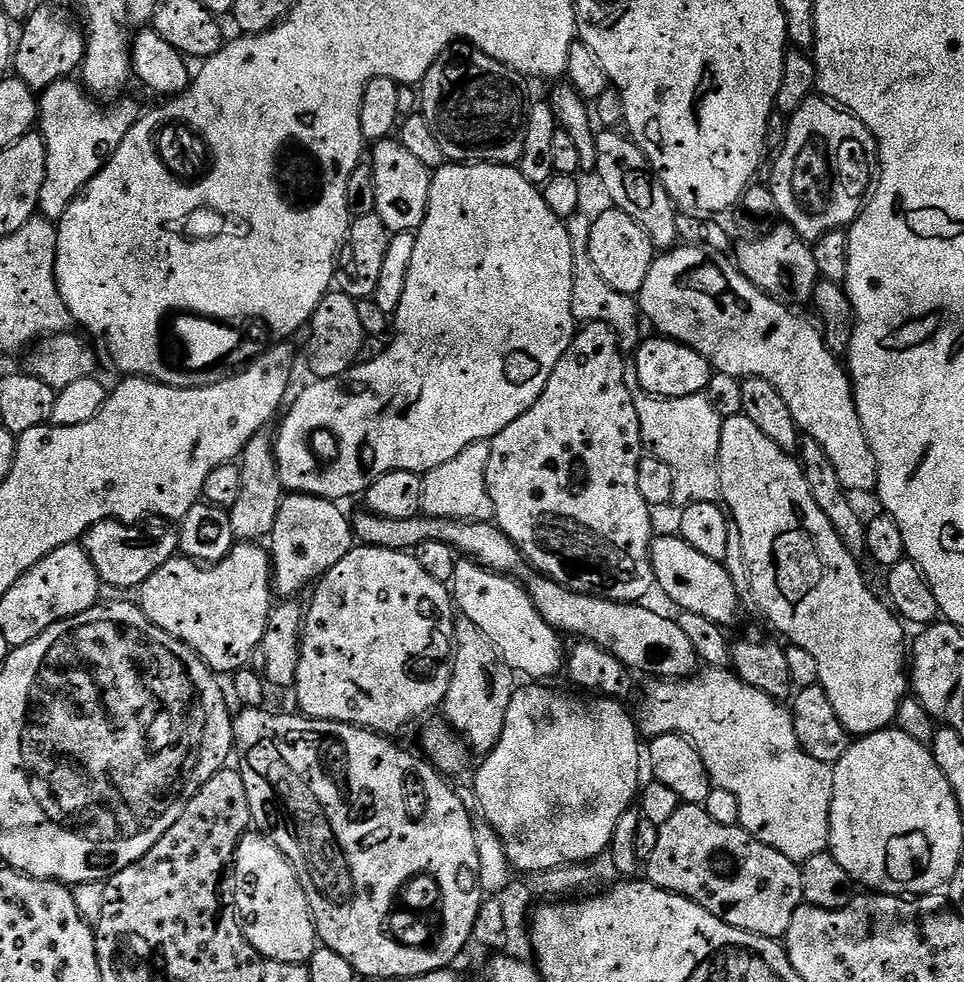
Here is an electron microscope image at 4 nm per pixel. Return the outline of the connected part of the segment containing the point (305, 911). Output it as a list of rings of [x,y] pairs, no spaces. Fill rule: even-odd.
[[[252,830],[240,840],[236,848],[234,861],[234,876],[236,872],[236,912],[243,930],[244,937],[258,950],[258,954],[265,960],[274,962],[294,962],[307,964],[318,947],[316,923],[312,921],[310,902],[306,902],[306,890],[302,890],[302,882],[298,882],[298,874],[294,866],[284,857],[282,850],[274,846],[267,836]]]

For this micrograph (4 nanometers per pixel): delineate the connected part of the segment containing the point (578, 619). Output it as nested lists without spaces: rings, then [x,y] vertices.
[[[529,571],[526,587],[538,614],[546,618],[546,622],[557,632],[576,636],[581,641],[589,644],[596,644],[600,648],[615,656],[625,668],[652,676],[648,678],[663,678],[666,680],[682,680],[697,671],[698,661],[694,646],[686,638],[682,631],[682,626],[676,624],[675,619],[670,615],[663,616],[660,612],[655,612],[652,608],[643,608],[645,605],[640,602],[621,602],[619,600],[605,600],[603,596],[587,596],[581,592],[573,592],[571,588],[565,588],[564,585],[552,580],[548,576],[541,576],[539,572]]]

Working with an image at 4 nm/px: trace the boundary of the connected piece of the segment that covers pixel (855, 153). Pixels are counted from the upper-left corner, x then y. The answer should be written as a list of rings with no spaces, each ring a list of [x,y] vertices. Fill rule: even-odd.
[[[814,94],[798,110],[787,117],[788,133],[784,147],[775,157],[770,187],[774,202],[778,202],[783,223],[809,242],[822,239],[826,234],[847,229],[858,219],[874,184],[874,165],[878,160],[876,139],[870,129],[846,108]]]

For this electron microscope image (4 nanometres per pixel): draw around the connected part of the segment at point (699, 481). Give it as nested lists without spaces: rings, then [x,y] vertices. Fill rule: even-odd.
[[[640,390],[635,393],[636,409],[638,410],[638,422],[640,423],[640,439],[643,447],[649,453],[658,458],[662,458],[662,462],[666,462],[666,466],[670,466],[670,470],[674,470],[674,498],[672,504],[678,506],[687,506],[689,504],[697,504],[698,502],[717,503],[721,499],[720,494],[720,426],[722,418],[714,410],[714,406],[710,406],[707,395],[687,396],[686,398],[666,398],[665,396],[650,396],[647,392]]]

